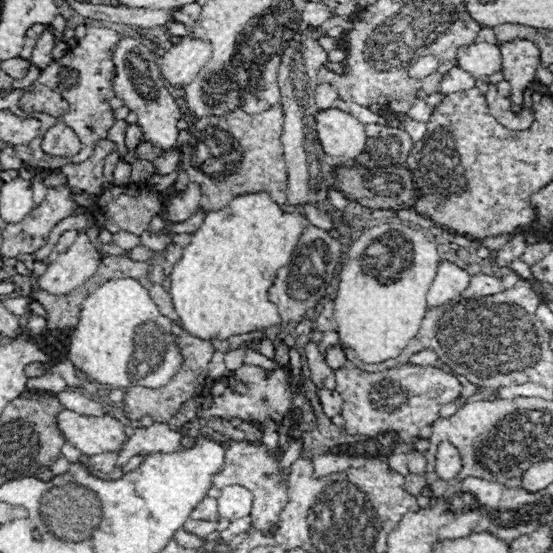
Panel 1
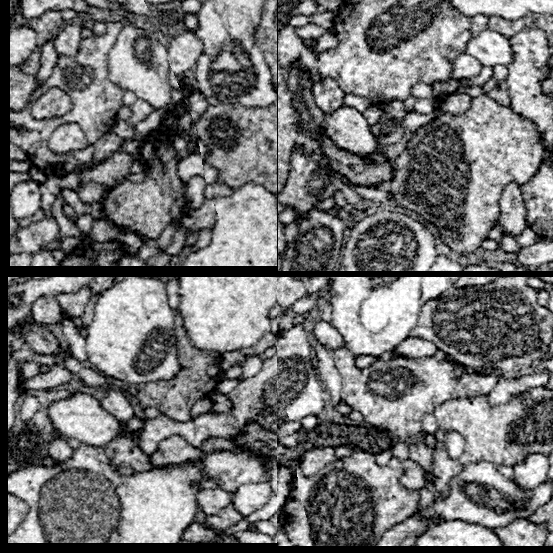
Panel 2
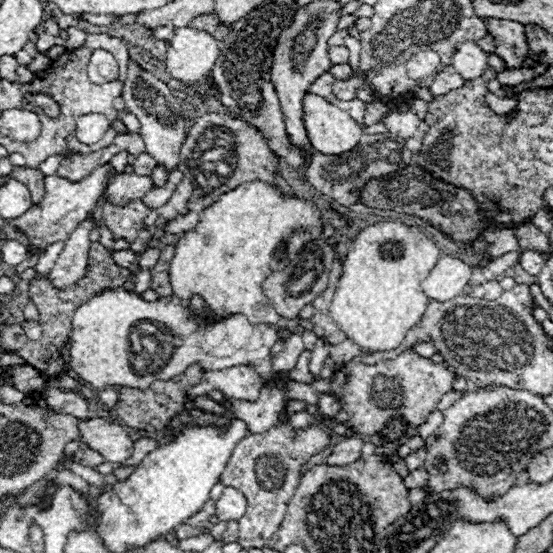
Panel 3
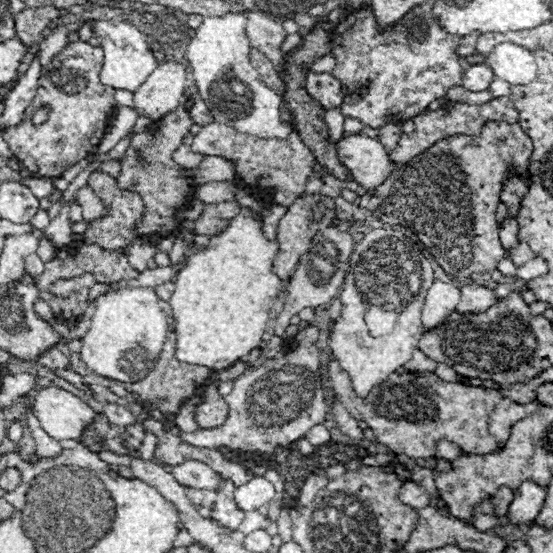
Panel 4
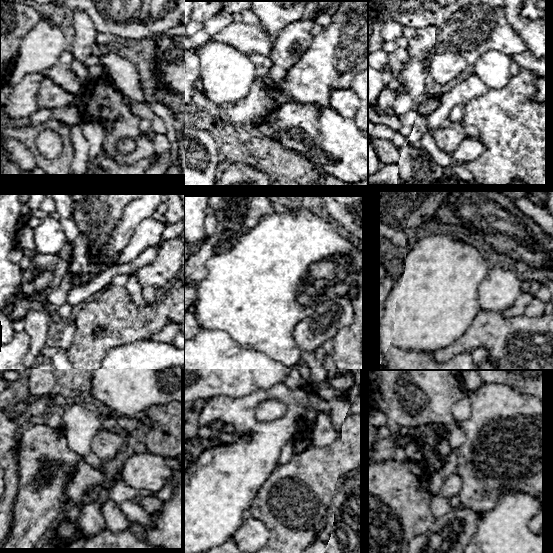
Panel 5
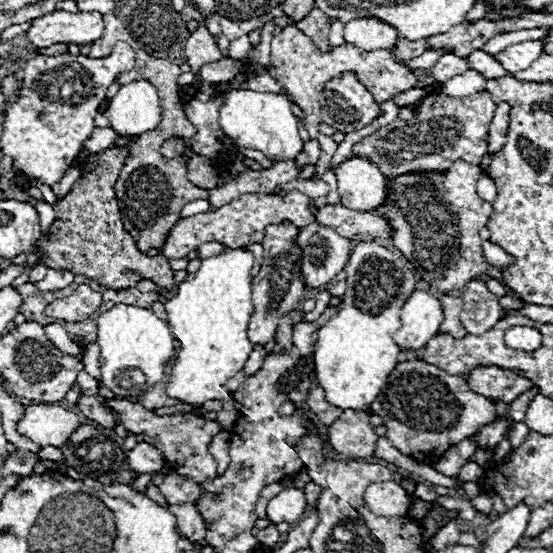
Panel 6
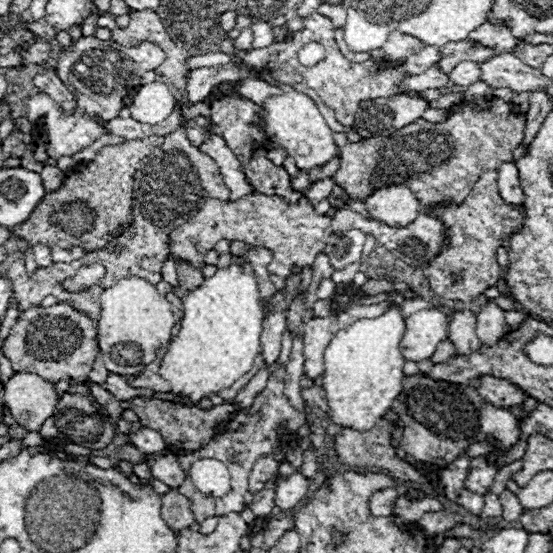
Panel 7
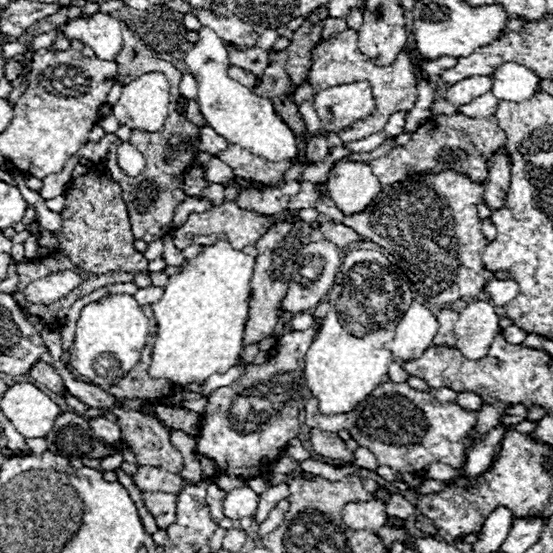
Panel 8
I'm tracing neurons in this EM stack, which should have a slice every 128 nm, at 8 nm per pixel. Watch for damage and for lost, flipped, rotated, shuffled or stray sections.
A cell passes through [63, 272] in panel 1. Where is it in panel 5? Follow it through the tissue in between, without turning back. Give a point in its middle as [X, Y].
[150, 231]

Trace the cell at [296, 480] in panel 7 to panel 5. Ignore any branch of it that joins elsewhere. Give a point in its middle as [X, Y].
[253, 536]

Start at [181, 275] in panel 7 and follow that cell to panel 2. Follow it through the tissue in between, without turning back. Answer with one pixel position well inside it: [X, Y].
[112, 172]

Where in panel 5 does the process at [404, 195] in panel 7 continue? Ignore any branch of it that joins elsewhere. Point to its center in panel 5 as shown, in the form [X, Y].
[335, 145]

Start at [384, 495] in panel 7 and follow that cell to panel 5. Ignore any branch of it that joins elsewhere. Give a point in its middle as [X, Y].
[451, 487]

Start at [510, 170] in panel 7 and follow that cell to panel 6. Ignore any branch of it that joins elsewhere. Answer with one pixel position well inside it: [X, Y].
[486, 189]

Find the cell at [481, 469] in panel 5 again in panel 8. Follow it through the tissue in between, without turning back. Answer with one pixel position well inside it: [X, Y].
[532, 478]

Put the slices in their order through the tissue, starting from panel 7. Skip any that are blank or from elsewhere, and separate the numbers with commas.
7, 6, 8, 4, 2, 1, 3, 5

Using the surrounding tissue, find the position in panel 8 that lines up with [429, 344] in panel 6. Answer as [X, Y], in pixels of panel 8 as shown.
[417, 365]

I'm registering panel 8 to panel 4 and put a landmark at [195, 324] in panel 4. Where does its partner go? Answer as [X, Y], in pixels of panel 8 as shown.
[173, 332]

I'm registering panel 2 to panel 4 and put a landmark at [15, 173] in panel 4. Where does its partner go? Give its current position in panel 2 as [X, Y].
[26, 169]

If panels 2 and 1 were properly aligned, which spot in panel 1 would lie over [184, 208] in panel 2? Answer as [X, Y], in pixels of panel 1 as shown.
[173, 212]

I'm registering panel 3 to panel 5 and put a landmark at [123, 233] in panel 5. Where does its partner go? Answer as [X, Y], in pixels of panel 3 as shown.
[89, 194]

